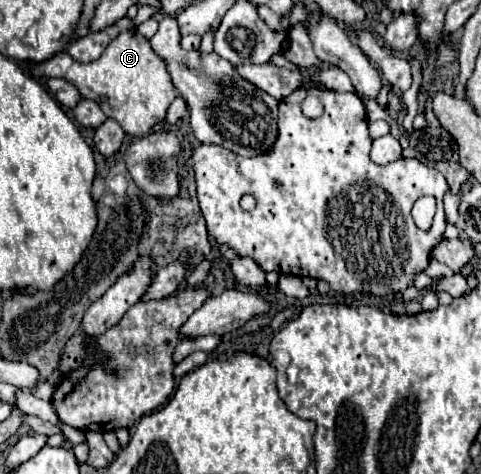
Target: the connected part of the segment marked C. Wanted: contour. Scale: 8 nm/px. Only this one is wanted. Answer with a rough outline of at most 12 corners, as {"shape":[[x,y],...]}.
{"shape":[[136,28],[94,62],[36,66],[62,76],[136,140],[178,96]]}

